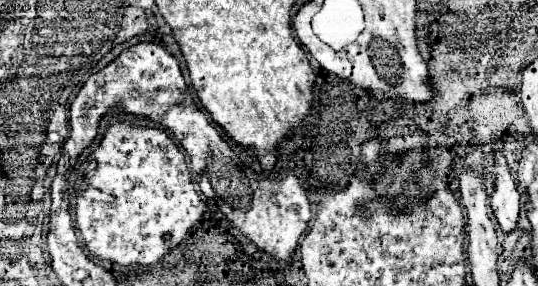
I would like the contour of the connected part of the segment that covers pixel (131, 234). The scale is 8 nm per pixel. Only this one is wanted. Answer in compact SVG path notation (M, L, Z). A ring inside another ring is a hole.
M114 120L108 130L106 130L106 136L102 138L98 150L94 152L94 168L90 168L86 174L84 174L84 180L78 182L78 198L76 198L76 204L78 204L78 212L76 212L76 222L78 222L78 228L82 232L82 238L86 242L86 248L98 258L98 260L106 260L110 264L120 264L120 266L130 266L130 264L154 264L158 262L166 252L170 252L172 248L176 248L184 238L186 234L190 232L190 228L202 218L202 214L206 212L206 204L200 200L196 188L194 188L194 182L192 182L192 176L186 168L186 160L184 160L184 154L180 152L180 148L168 138L168 134L160 128L136 128L128 122L118 122Z

